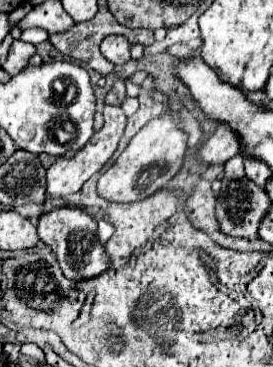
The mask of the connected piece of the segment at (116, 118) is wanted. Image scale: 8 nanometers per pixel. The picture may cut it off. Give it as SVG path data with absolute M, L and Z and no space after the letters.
M105 105L103 109L103 117L105 117L105 125L103 129L99 129L87 143L83 149L79 149L73 157L57 157L57 161L47 169L47 195L55 195L55 197L67 197L75 191L79 191L83 187L83 183L97 173L115 153L117 143L123 135L127 117L123 113L123 109L119 105Z

